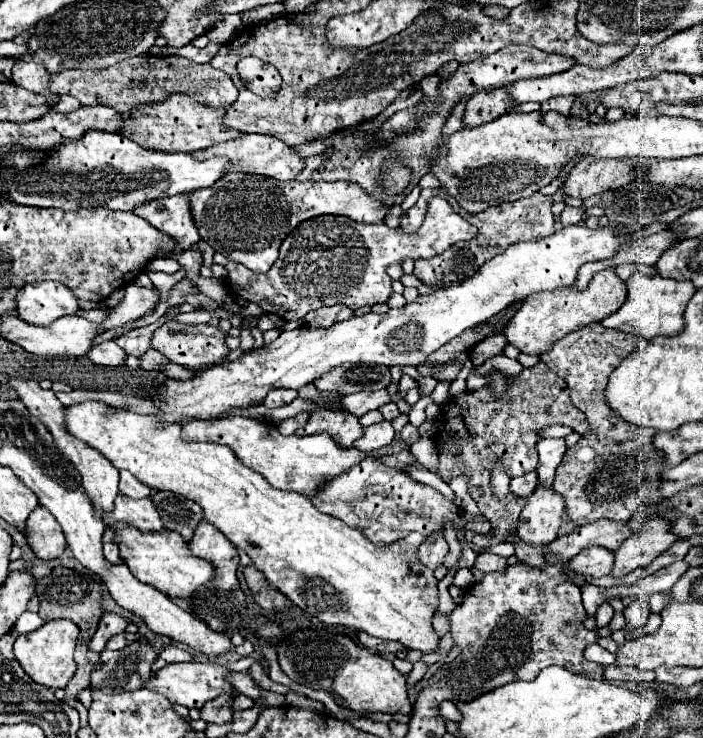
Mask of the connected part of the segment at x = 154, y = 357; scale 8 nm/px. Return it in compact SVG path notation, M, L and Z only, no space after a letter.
M149 349L145 355L141 355L139 357L139 363L141 363L141 367L143 369L159 369L159 365L163 365L167 359L165 357L161 357L161 353L157 353L155 349Z

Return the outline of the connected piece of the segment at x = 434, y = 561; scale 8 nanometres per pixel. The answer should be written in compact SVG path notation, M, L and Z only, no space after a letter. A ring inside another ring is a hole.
M437 535L433 543L427 541L427 543L423 543L423 545L419 547L419 561L421 561L425 567L429 567L431 571L435 571L435 569L443 563L443 559L445 559L447 553L449 553L449 547L447 547L445 537Z

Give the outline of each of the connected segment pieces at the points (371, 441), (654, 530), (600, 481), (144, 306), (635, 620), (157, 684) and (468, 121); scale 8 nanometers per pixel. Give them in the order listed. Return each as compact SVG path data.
M381 421L377 425L365 427L365 435L361 439L357 439L357 445L353 445L353 447L369 453L369 451L377 451L381 447L387 447L393 441L393 437L395 437L393 425L389 421Z
M651 519L643 535L631 535L619 549L613 551L615 563L609 575L623 577L643 565L649 565L657 555L671 547L673 541L677 541L677 537L669 533L669 525L665 525L661 519Z
M593 323L569 333L557 341L551 351L541 355L541 361L545 361L561 379L567 381L573 405L585 413L591 427L589 435L583 435L575 447L567 449L561 465L557 467L553 485L555 493L561 493L565 511L575 525L589 525L599 519L625 523L641 505L659 507L663 501L659 493L659 471L663 461L651 445L657 431L619 419L609 409L603 393L613 369L643 345L645 341L641 337Z
M129 283L125 289L125 297L115 307L99 303L99 309L107 311L109 317L101 325L97 325L97 329L101 329L101 333L105 333L105 331L117 329L125 323L137 321L145 313L155 311L159 303L161 303L161 293L155 287L141 287L141 285Z
M635 599L623 613L627 617L627 627L631 627L631 631L635 631L635 629L643 627L649 619L649 613L651 613L649 601L647 599Z
M195 661L175 663L175 665L165 665L157 673L151 673L149 681L143 687L153 689L155 693L161 693L171 703L201 709L213 697L219 697L223 693L235 693L235 689L225 681L225 673L227 669L217 663L195 663Z
M507 87L485 89L467 101L463 113L463 127L485 125L487 121L495 121L497 117L509 113L511 109L513 101L509 101Z

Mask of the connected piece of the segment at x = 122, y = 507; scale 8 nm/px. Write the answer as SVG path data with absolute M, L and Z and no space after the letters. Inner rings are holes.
M117 495L113 513L105 517L105 525L115 525L115 523L129 523L135 525L141 531L159 531L163 529L159 515L151 503L151 499L129 499L125 495Z

